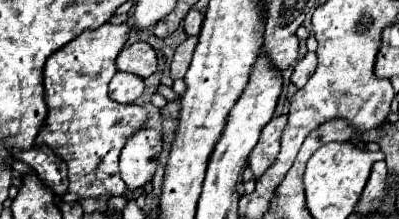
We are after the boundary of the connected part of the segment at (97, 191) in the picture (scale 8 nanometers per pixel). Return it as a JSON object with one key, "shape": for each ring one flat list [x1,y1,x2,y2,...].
{"shape":[[101,25,97,29,83,31,77,39,69,41,65,47,55,51,47,63,43,73,43,87,45,87,45,103,47,103,47,119,37,133,35,147,49,147,55,155,59,155,67,167,69,167,69,193,75,193,79,199,99,199,103,195,127,195,127,187,123,179,119,177,119,153,121,147,141,129,147,127,147,111,143,105,135,103,117,103,109,99,107,85,111,77,117,73,115,57,123,49,123,43,127,41,129,25]]}

